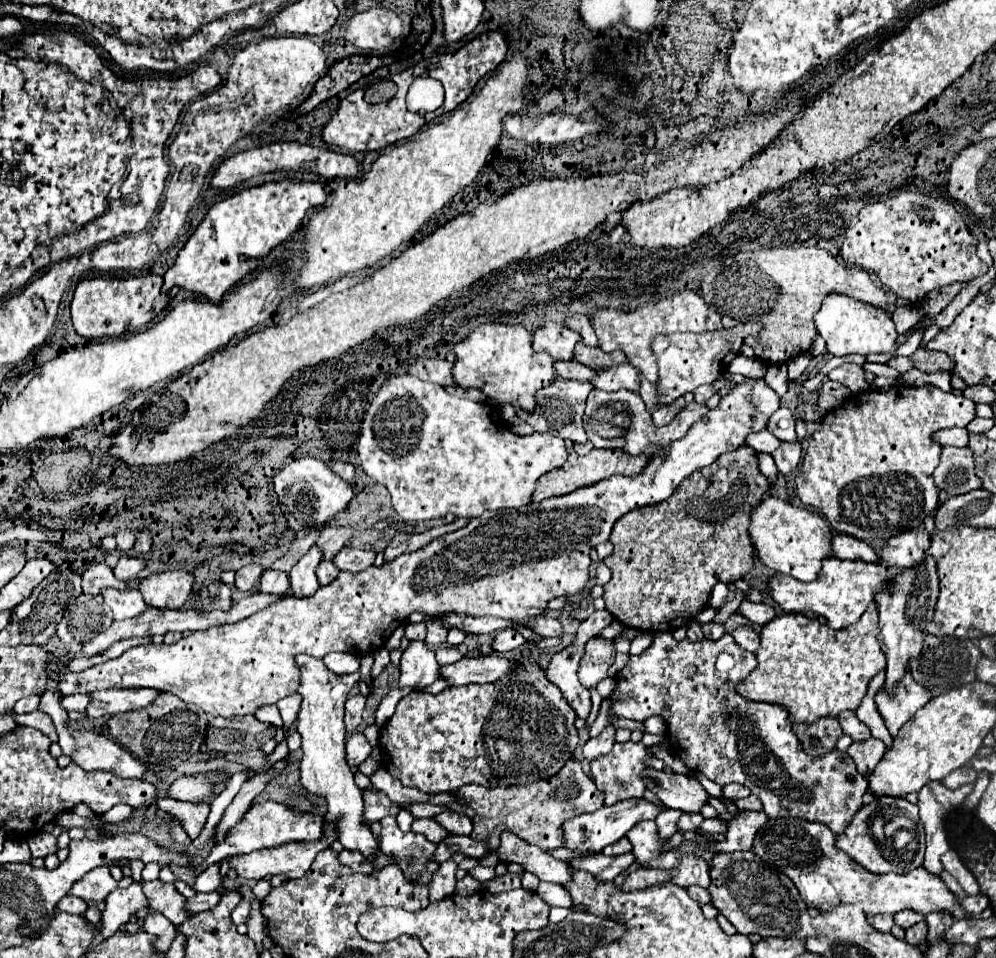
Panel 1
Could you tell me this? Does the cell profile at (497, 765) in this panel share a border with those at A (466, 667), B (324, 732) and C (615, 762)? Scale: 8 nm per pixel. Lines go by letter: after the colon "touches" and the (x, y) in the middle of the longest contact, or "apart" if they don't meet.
A: touches (484, 683)
B: apart
C: apart

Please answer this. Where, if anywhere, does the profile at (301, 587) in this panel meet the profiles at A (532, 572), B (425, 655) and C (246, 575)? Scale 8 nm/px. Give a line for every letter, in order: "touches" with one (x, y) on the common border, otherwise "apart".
A: touches (306, 596)
B: apart
C: apart

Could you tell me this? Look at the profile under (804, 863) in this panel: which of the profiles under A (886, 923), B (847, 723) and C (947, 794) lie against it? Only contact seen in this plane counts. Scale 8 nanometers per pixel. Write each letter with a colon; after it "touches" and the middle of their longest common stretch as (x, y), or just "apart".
A: touches (880, 913)
B: apart
C: touches (929, 871)

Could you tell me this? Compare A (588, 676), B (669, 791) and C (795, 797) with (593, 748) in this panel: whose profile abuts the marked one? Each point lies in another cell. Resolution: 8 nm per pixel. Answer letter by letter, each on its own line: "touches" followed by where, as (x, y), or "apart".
A: apart
B: apart
C: touches (600, 732)

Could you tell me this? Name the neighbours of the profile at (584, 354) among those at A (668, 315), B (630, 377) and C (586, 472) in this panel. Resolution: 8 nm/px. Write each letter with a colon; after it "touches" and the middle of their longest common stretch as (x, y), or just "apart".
A: touches (615, 350)
B: touches (611, 366)
C: apart

